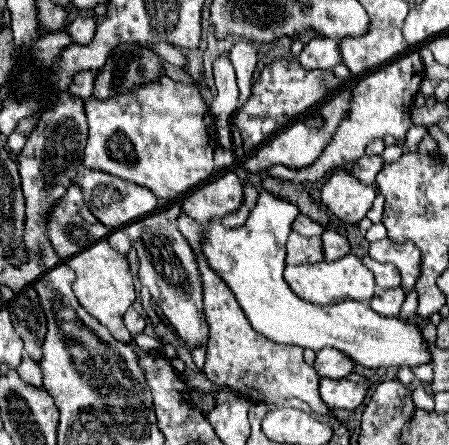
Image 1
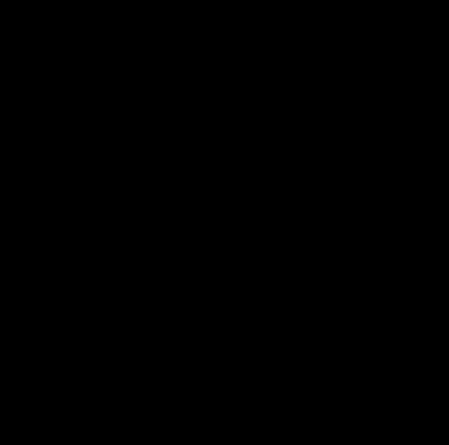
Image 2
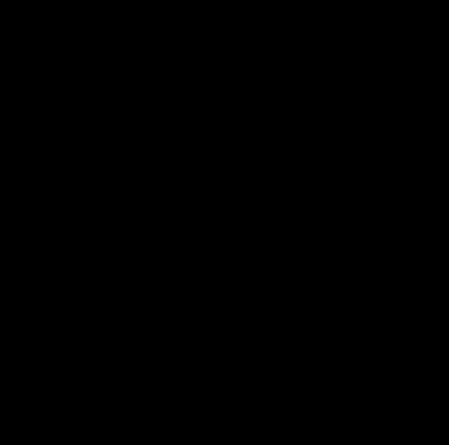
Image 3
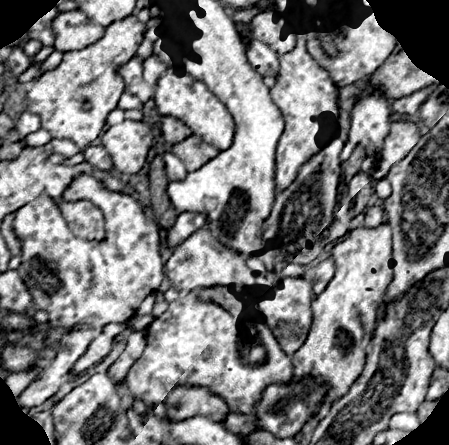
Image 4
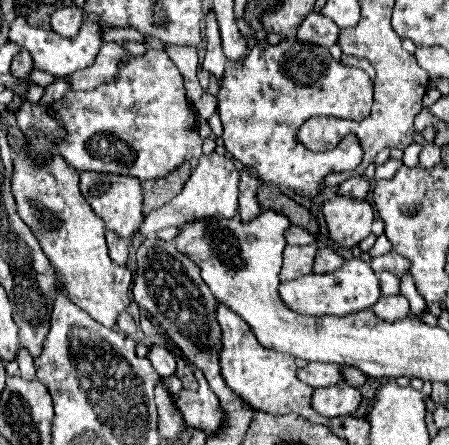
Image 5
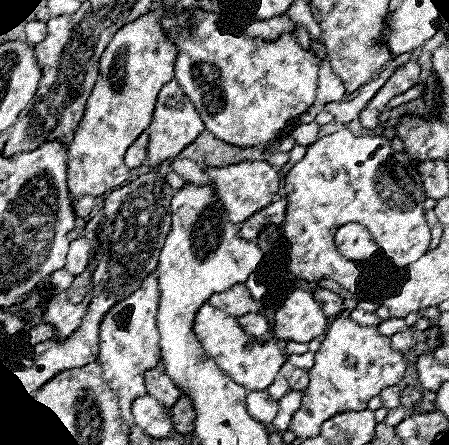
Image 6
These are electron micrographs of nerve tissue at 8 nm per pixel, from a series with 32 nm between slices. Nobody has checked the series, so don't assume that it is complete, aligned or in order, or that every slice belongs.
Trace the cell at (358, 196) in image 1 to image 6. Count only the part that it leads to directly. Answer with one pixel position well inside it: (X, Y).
(301, 320)

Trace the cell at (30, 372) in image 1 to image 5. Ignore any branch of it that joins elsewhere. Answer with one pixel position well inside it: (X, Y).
(25, 360)

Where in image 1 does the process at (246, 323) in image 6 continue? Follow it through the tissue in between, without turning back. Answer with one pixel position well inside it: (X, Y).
(336, 246)

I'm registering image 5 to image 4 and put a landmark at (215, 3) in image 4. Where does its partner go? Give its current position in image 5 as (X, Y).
(398, 374)

